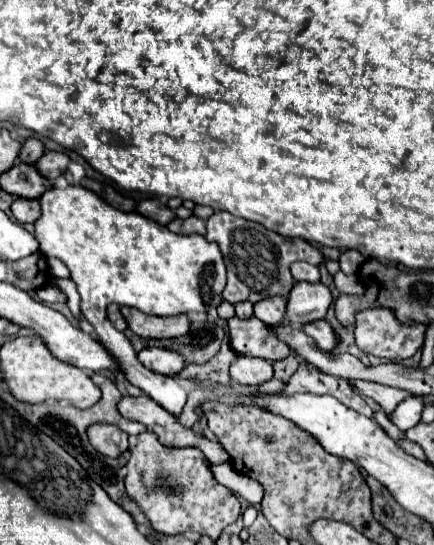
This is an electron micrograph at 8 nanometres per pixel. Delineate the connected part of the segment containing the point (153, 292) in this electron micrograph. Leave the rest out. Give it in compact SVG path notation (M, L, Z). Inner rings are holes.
M68 185L64 189L58 187L48 189L40 197L40 207L42 215L34 223L36 227L34 237L38 239L40 251L44 255L54 255L62 259L70 269L70 279L76 283L76 289L82 297L82 315L94 327L100 341L104 341L104 345L108 345L108 349L112 349L112 353L116 353L116 357L120 357L120 361L128 365L128 373L124 373L126 379L132 385L140 387L146 395L150 395L168 413L180 415L188 397L186 389L174 377L148 371L144 365L140 365L130 340L108 321L106 309L110 303L118 303L136 307L148 315L182 315L188 311L206 313L206 309L218 307L226 285L226 267L218 245L208 243L202 235L176 235L168 227L162 227L156 221L146 219L140 213L118 211L110 207L104 199L100 199L96 193L80 185Z

